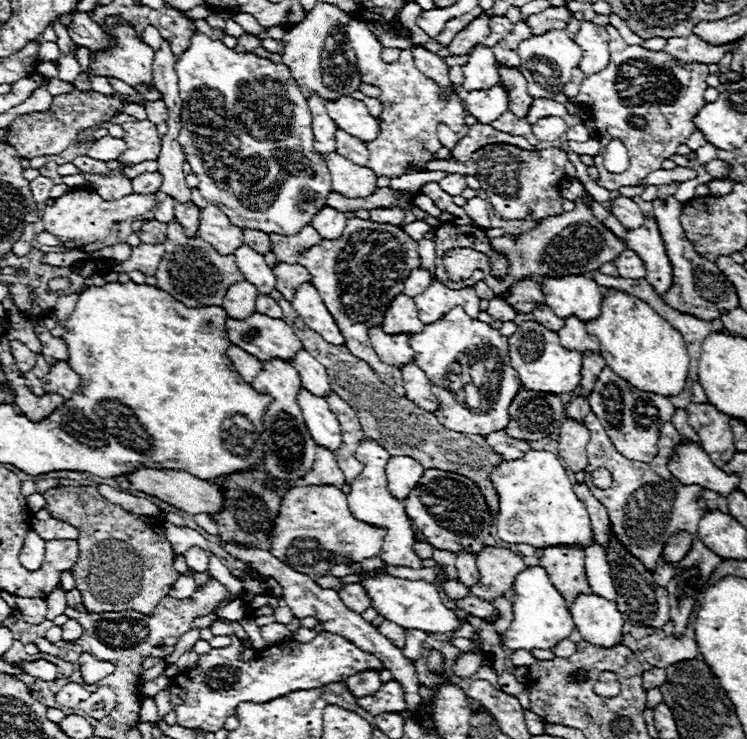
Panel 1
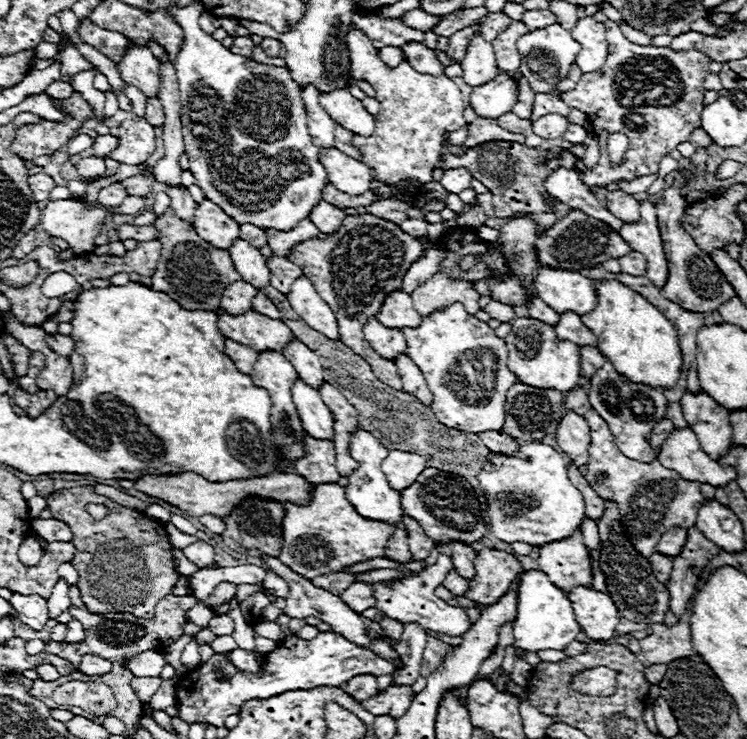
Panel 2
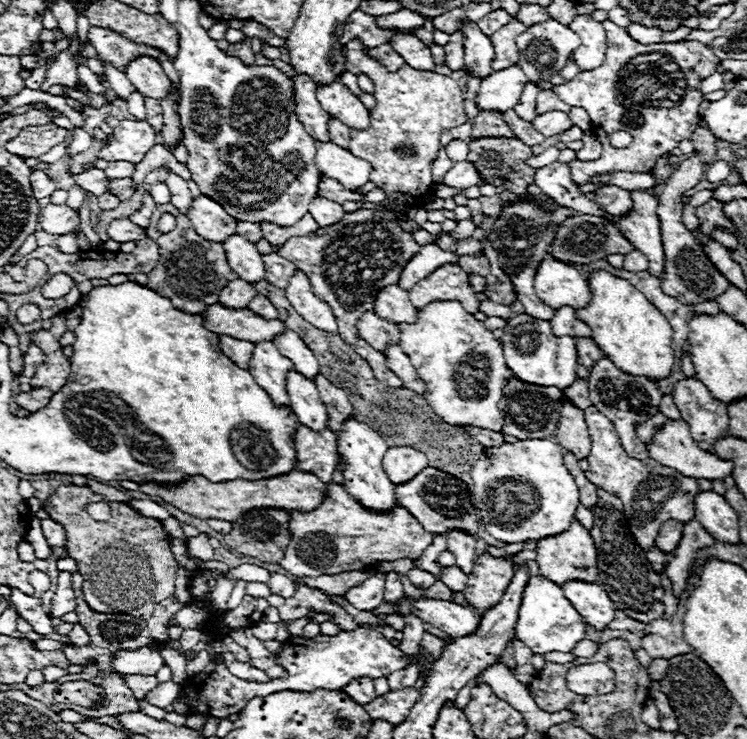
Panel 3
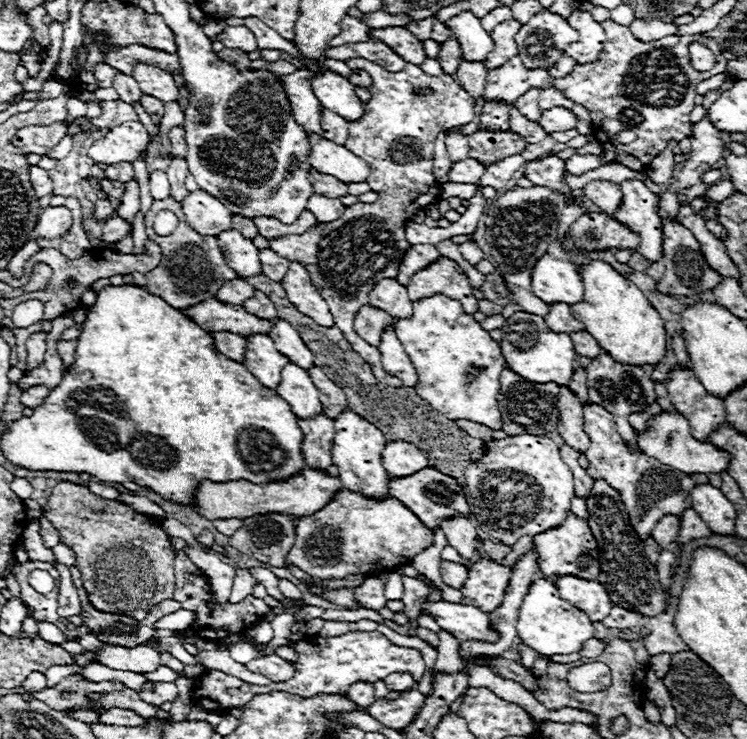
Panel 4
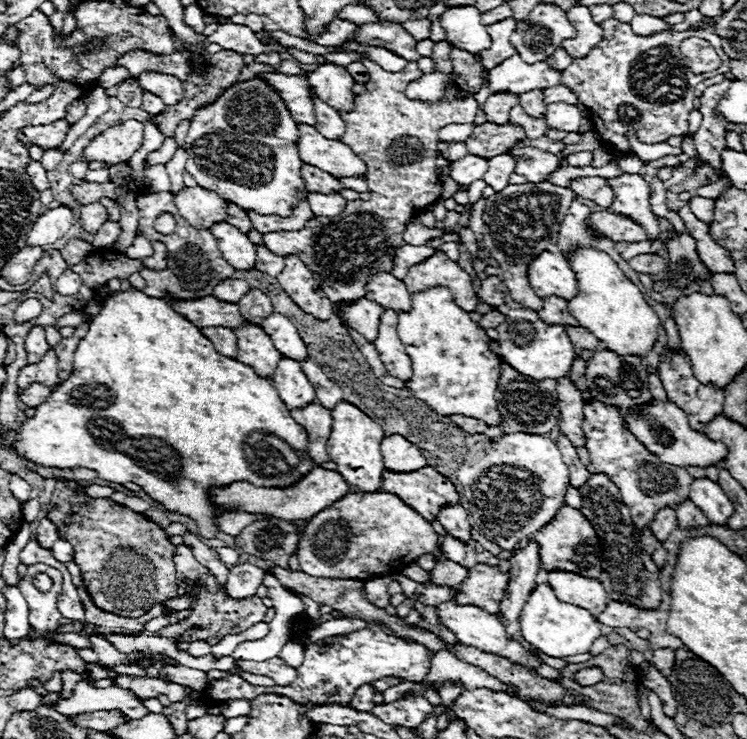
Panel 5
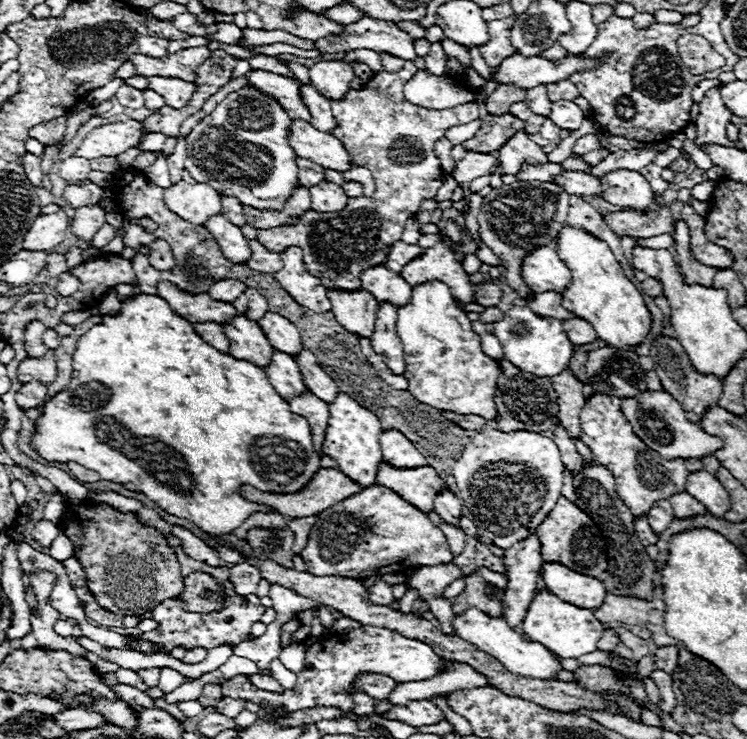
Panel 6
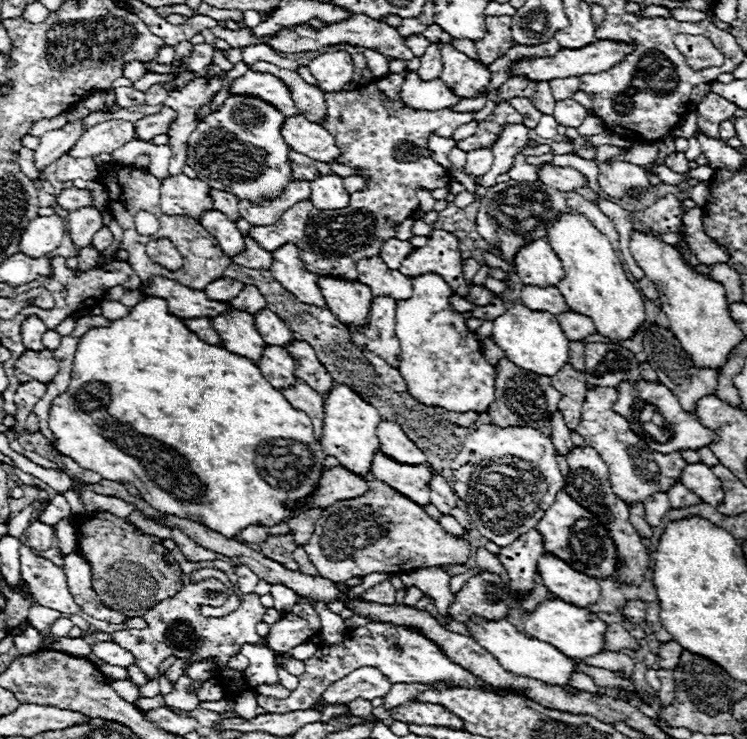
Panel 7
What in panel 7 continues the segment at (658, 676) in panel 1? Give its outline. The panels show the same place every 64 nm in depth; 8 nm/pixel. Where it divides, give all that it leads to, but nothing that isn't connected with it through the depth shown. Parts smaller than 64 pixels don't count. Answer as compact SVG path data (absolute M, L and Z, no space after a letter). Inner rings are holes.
M676 640L660 644L660 650L658 650L658 664L660 664L660 668L674 670L678 666L678 662L680 662L680 654L682 652L684 652L684 648Z

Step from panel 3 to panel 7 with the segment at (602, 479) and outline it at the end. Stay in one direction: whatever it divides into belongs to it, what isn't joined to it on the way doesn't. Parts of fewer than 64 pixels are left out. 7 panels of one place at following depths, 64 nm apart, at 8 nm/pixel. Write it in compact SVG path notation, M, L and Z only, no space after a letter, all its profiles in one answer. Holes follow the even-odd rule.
M594 386L588 390L584 406L582 406L582 420L578 424L580 436L598 450L600 458L608 466L608 480L614 490L624 502L644 502L650 494L662 490L666 492L682 474L682 466L686 464L678 452L660 454L648 448L644 440L640 440L628 426L628 422L614 414L612 402L616 398L616 388L608 386Z

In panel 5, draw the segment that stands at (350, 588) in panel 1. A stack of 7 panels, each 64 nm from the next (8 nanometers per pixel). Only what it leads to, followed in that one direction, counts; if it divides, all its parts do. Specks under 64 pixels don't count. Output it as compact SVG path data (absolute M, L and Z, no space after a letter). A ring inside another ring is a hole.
M376 576L364 582L366 590L366 600L372 602L378 608L386 608L390 604L390 594L388 594L388 584L390 576Z

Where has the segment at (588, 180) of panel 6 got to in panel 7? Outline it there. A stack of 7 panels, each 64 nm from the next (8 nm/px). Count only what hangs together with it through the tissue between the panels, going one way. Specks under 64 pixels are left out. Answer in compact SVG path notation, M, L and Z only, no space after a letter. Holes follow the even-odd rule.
M544 164L538 170L538 180L546 186L554 186L562 192L568 190L576 190L578 186L584 184L584 176L574 170L574 168L562 168L562 166L552 166L552 164Z

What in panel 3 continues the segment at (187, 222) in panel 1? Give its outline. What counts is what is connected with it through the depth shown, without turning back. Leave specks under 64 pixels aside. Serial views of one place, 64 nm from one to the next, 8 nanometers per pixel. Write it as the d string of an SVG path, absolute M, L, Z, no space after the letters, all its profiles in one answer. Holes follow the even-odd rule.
M170 172L168 178L166 178L166 184L168 184L170 194L172 194L172 204L178 206L178 210L184 210L184 214L186 214L188 204L190 204L190 198L192 198L192 194L190 194L190 190L186 186L186 180L180 178L178 174Z

